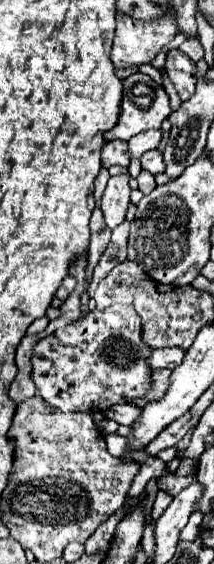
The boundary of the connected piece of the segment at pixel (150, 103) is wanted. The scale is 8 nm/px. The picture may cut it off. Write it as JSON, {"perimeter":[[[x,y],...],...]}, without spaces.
{"perimeter":[[[132,75],[124,79],[124,83],[126,95],[122,99],[122,115],[118,125],[106,133],[106,141],[128,141],[146,129],[160,129],[162,121],[172,113],[164,87],[156,85],[150,77]]]}

